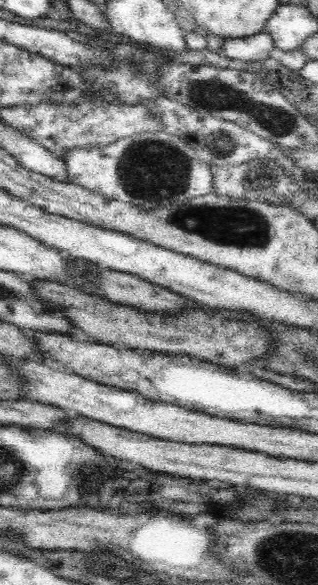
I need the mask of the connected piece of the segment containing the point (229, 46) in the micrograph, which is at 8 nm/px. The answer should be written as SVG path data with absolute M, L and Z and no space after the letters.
M260 32L248 38L224 40L222 44L222 56L234 60L262 60L262 58L266 60L270 58L272 50L274 50L274 42L268 32Z

